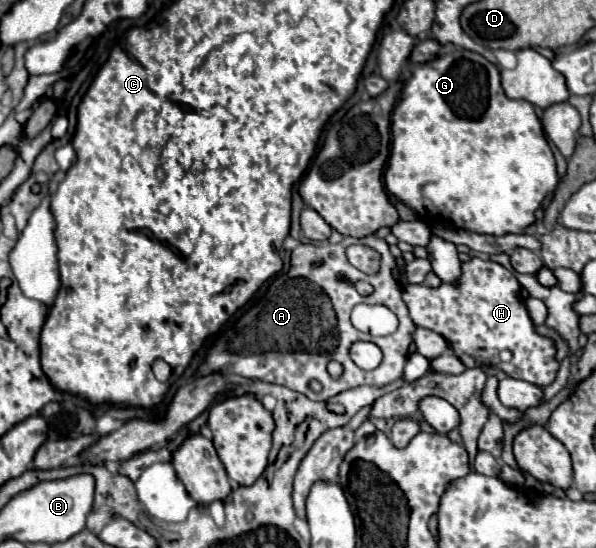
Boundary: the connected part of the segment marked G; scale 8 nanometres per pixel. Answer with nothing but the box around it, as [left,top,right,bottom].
[385,48,557,236]

